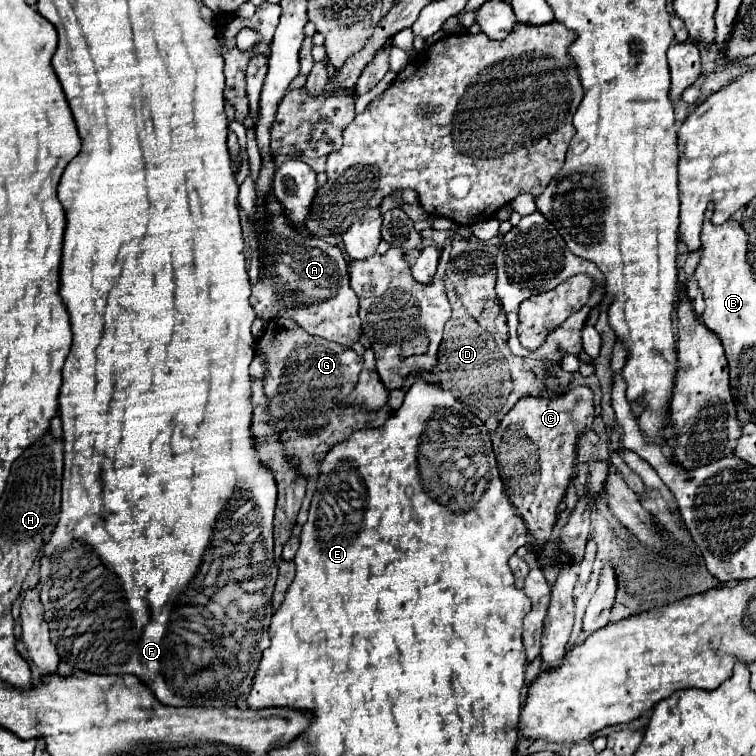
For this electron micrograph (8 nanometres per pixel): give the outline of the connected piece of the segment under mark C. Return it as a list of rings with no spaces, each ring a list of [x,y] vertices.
[[[546,372],[544,384],[542,396],[522,396],[490,434],[506,494],[536,540],[536,548],[544,548],[552,536],[558,504],[574,476],[578,440],[594,420],[594,392],[588,386],[576,386],[558,394],[560,382],[552,372]]]

